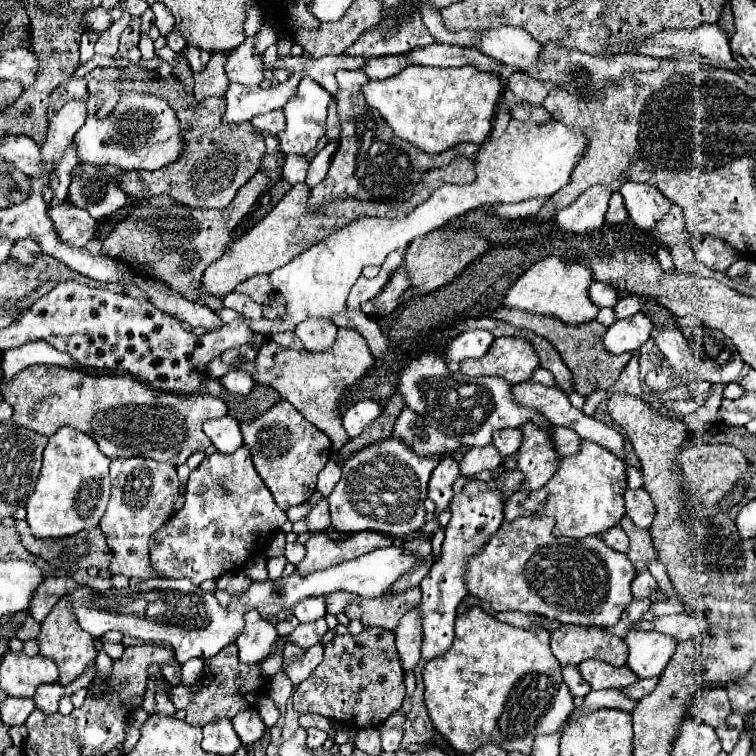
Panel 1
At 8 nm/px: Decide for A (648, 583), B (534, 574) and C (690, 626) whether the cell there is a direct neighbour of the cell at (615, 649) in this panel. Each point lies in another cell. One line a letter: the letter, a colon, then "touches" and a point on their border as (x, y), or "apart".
A: apart
B: touches (584, 625)
C: apart

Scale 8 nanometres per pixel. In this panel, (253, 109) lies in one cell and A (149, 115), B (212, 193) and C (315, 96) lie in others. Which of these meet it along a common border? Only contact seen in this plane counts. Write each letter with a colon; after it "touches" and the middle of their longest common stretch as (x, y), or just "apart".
A: apart
B: touches (228, 122)
C: touches (294, 94)

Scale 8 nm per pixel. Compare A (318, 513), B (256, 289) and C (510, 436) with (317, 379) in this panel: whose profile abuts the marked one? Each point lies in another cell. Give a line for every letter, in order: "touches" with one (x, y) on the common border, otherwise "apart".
A: apart
B: apart
C: apart

